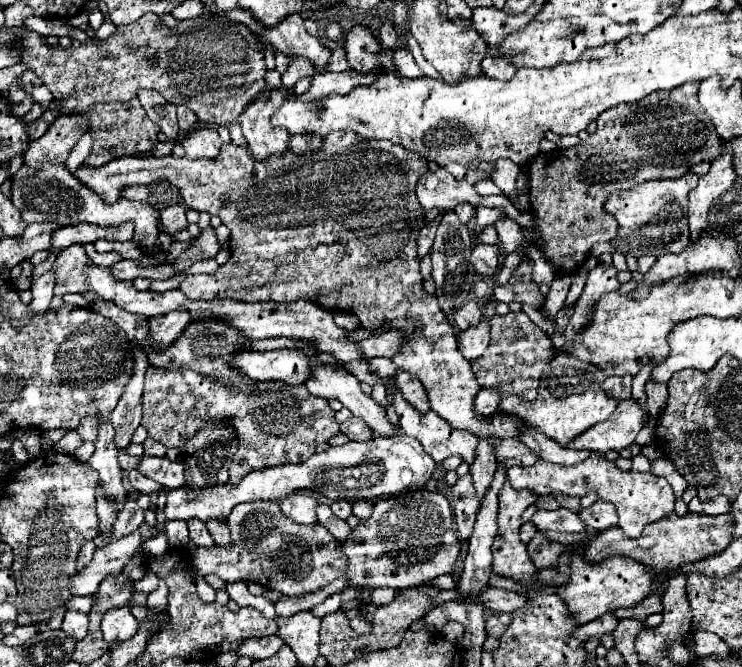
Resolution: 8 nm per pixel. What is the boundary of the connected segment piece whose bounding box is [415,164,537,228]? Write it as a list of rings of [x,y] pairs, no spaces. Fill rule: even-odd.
[[[483,164],[481,168],[469,170],[461,180],[457,180],[457,178],[455,178],[449,170],[445,170],[445,168],[437,168],[435,172],[425,172],[425,174],[419,178],[417,190],[415,190],[415,192],[417,192],[417,198],[419,198],[419,204],[421,204],[421,208],[423,208],[425,212],[431,210],[431,208],[437,208],[437,210],[455,208],[455,206],[461,204],[461,202],[469,202],[469,204],[473,204],[473,206],[494,207],[503,210],[507,216],[515,220],[520,227],[535,228],[537,225],[534,223],[533,216],[531,216],[529,212],[518,212],[507,197],[499,195],[482,197],[475,192],[475,188],[473,188],[475,182],[477,182],[477,180],[483,180],[483,178],[489,178],[493,170],[495,170],[495,164]]]

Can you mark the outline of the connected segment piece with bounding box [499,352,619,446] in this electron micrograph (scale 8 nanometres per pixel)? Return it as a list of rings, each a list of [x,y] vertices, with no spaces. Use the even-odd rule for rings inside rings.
[[[565,352],[561,356],[555,356],[545,366],[535,400],[527,402],[517,396],[507,396],[501,400],[499,408],[503,412],[525,418],[527,422],[537,426],[545,436],[557,440],[561,446],[567,446],[571,440],[581,436],[581,432],[607,420],[617,408],[619,402],[601,390],[603,380],[605,374],[601,374],[601,368],[595,368],[593,364],[585,364],[577,356]]]

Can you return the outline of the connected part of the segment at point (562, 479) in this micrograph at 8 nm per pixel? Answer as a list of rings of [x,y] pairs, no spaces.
[[[591,452],[591,456],[579,464],[573,466],[561,466],[561,464],[551,464],[547,460],[539,460],[537,464],[529,468],[521,466],[511,466],[507,470],[507,480],[511,482],[513,488],[529,488],[537,496],[545,494],[565,494],[565,496],[585,496],[589,492],[595,492],[599,500],[615,504],[619,512],[619,528],[631,538],[639,536],[641,530],[651,524],[661,520],[661,516],[667,516],[673,512],[673,502],[675,494],[665,478],[653,476],[651,472],[625,472],[615,466],[615,462],[607,460],[601,452]]]

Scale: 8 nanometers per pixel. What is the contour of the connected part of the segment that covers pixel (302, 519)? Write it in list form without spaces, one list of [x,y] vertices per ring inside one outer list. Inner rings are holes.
[[[291,494],[279,502],[281,512],[299,524],[317,524],[317,500],[307,494]]]

